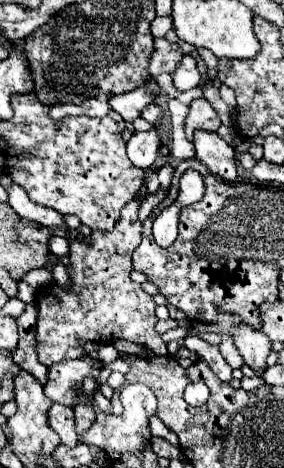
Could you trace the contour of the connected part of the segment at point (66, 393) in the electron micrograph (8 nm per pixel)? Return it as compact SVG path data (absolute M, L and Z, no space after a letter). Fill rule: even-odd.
M78 357L78 359L64 359L50 367L48 383L44 385L46 395L60 405L74 405L76 393L74 385L80 383L86 375L98 377L102 363L92 357Z

